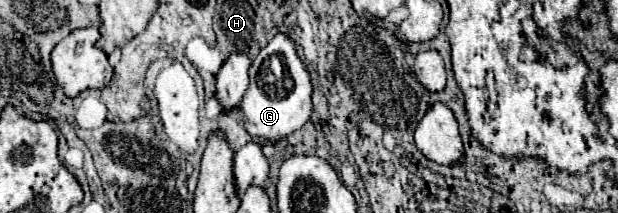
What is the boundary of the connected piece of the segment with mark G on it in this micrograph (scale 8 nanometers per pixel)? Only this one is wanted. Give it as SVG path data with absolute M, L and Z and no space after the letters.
M276 33L270 43L260 49L258 57L252 61L250 67L250 87L246 89L240 103L244 111L246 131L252 137L266 137L270 141L294 133L310 119L312 91L314 87L310 83L310 73L300 61L294 41L284 33Z

